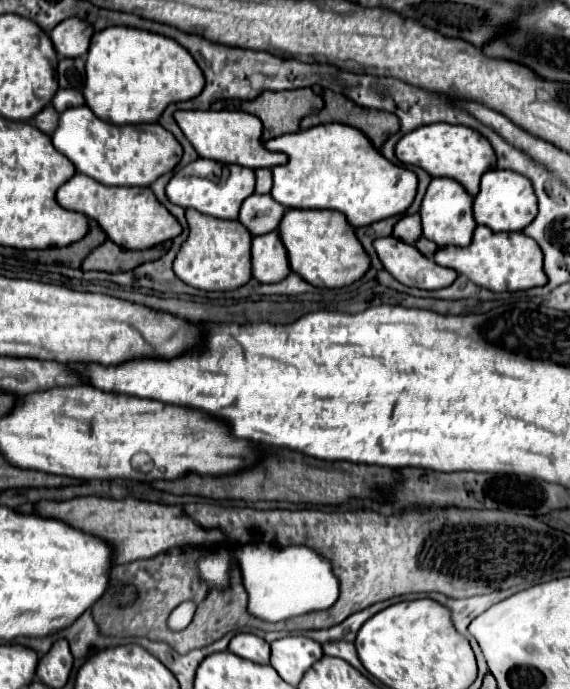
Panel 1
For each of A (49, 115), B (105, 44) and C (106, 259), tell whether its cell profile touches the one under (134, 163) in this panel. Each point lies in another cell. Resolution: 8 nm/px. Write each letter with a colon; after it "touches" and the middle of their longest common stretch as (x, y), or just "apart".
A: touches (57, 124)
B: touches (112, 122)
C: apart

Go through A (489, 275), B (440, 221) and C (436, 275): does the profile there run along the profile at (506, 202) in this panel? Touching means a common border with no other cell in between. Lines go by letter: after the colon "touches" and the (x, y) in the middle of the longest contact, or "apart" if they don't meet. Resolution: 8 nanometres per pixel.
A: touches (498, 231)
B: touches (472, 212)
C: apart

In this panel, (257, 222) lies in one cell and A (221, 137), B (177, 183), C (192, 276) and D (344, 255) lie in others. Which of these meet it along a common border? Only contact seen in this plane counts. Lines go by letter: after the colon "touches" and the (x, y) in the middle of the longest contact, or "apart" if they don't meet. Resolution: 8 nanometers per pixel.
A: apart
B: touches (241, 204)
C: touches (245, 227)
D: touches (281, 219)

